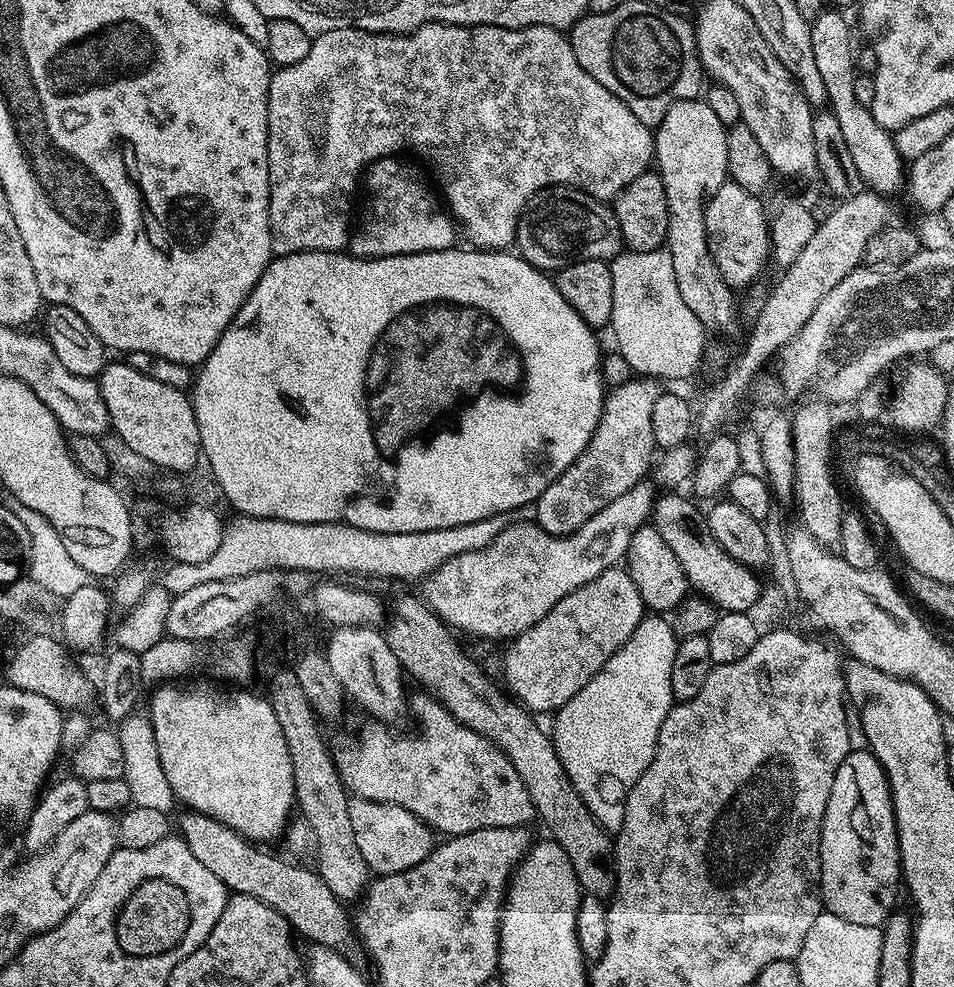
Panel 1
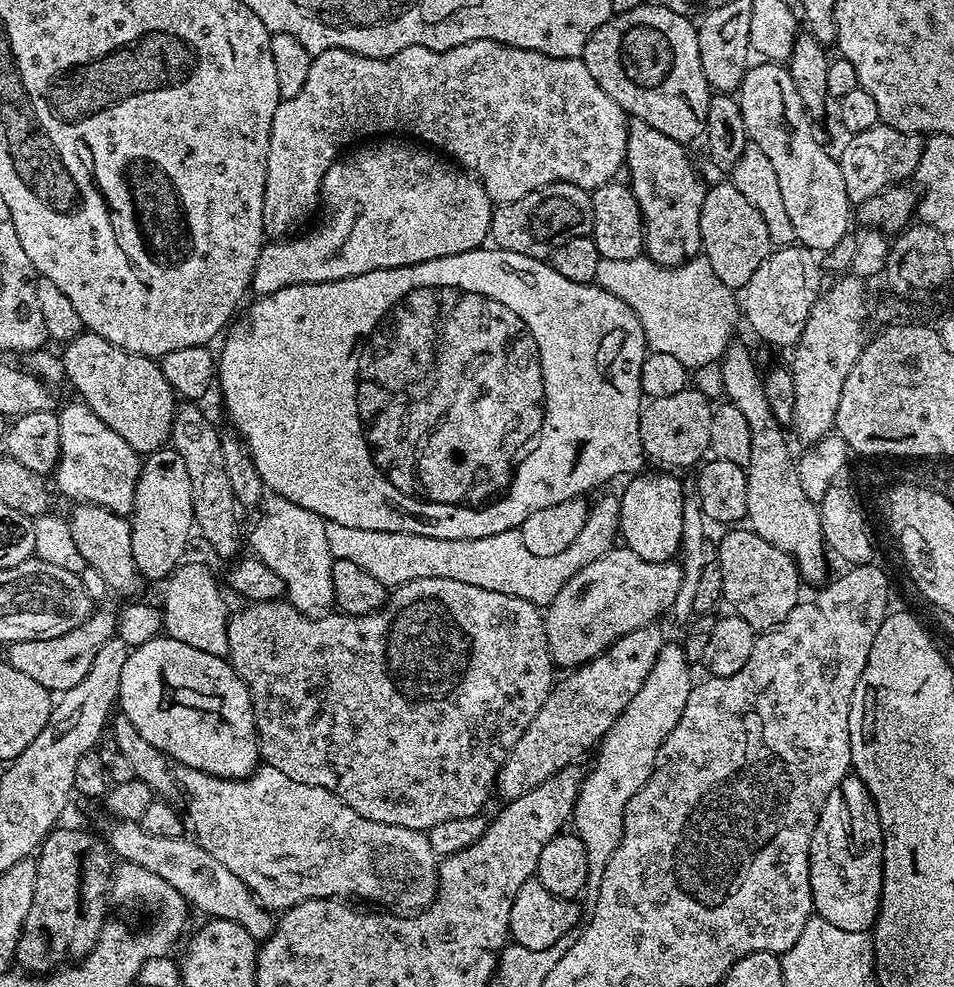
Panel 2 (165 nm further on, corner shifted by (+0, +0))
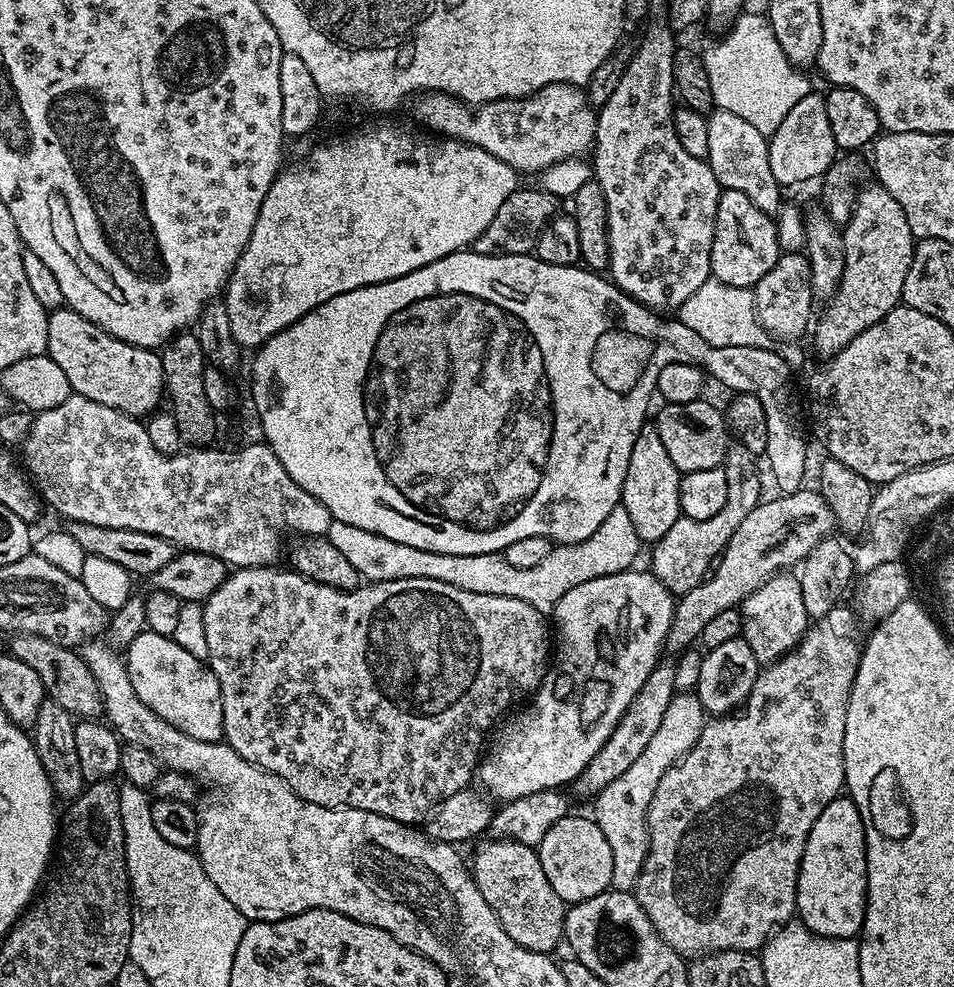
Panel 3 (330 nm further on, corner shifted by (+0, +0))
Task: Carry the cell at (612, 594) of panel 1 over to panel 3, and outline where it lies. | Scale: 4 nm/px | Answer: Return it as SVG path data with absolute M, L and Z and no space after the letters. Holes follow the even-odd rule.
M732 442L728 445L728 455L724 457L723 469L726 474L726 506L714 514L714 518L686 518L681 516L660 540L651 545L653 576L663 582L677 597L685 596L694 586L701 584L709 575L714 561L730 542L734 530L742 526L746 514L762 502L760 496L760 472L756 469L757 453L746 450L746 446Z

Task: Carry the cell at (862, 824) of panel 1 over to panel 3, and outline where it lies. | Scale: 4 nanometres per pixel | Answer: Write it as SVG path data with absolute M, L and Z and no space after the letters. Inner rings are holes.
M837 798L818 814L818 822L810 826L804 853L800 859L796 883L796 910L799 923L805 924L815 936L846 938L851 940L861 935L864 926L864 907L868 897L866 874L866 834L862 814L851 798Z

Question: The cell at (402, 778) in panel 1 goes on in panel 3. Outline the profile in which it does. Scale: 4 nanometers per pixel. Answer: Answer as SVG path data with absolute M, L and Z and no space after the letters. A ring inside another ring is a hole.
M280 567L238 568L229 571L228 576L218 586L218 590L214 590L212 594L202 601L204 609L202 623L206 625L206 643L208 645L206 663L211 668L214 678L218 678L220 689L222 690L223 739L234 751L242 754L242 758L246 758L246 762L256 764L263 772L269 772L278 778L282 778L296 791L296 795L301 796L306 802L317 804L318 806L326 806L327 808L357 808L374 814L382 814L386 818L394 818L403 824L419 825L431 813L433 808L438 807L446 798L450 798L450 794L458 794L458 790L467 788L473 783L474 777L478 772L478 765L482 759L482 753L486 748L486 733L509 709L519 705L525 698L531 697L536 689L540 687L540 683L543 682L544 673L550 667L550 628L549 625L548 628L544 625L544 620L546 620L545 613L534 610L534 606L530 606L530 602L522 602L522 598L510 598L509 596L499 596L498 594L474 594L470 590L462 590L453 584L434 582L434 578L378 580L365 583L358 588L351 588L347 592L346 590L338 590L334 586L322 586L322 582L314 582L298 571Z

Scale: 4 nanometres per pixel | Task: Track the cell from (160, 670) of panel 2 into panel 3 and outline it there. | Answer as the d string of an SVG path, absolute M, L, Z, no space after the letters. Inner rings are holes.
M145 630L138 634L138 638L134 638L134 642L130 642L126 650L126 663L130 682L134 682L134 694L138 694L138 698L142 698L142 702L146 702L146 706L150 706L154 714L158 714L158 718L166 718L170 726L178 726L182 734L190 734L190 738L198 738L202 742L217 742L223 737L222 690L218 678L214 678L205 661L194 658L194 654L187 650L182 650L182 646L178 646L178 642L174 642L171 636Z

